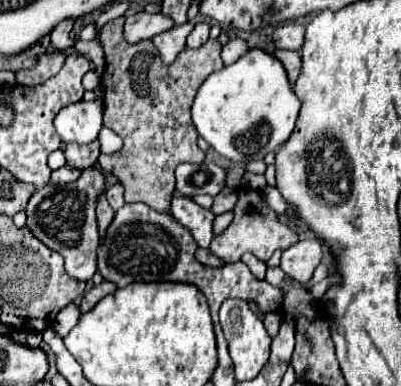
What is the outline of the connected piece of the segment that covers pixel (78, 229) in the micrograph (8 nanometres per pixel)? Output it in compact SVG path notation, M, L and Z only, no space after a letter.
M85 169L83 175L75 183L67 185L45 185L41 191L27 203L27 227L29 231L41 239L47 247L61 253L65 257L65 271L73 279L89 281L97 271L97 219L95 219L95 203L99 193L105 191L105 177L99 169Z

